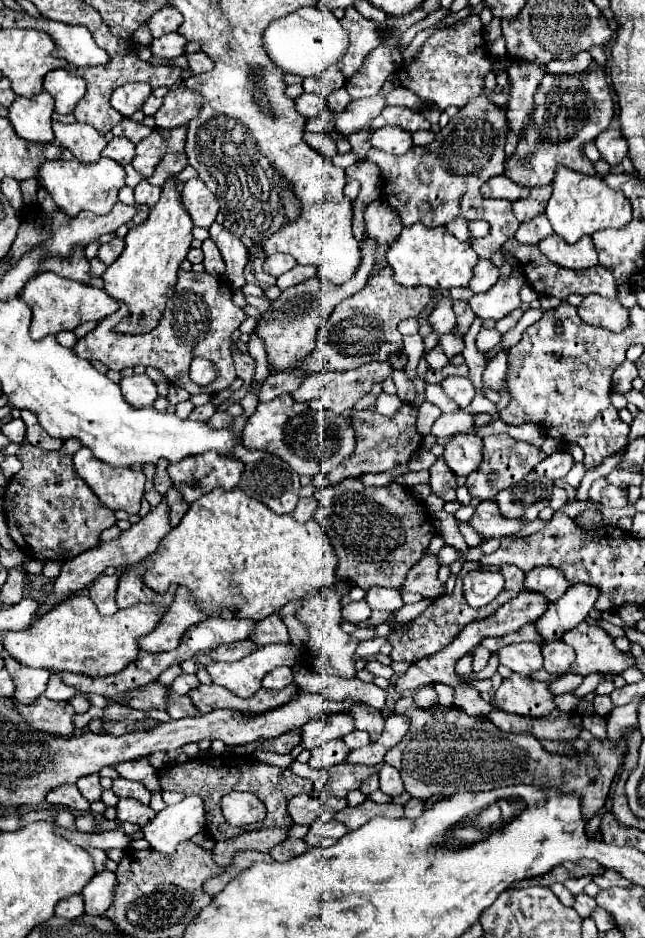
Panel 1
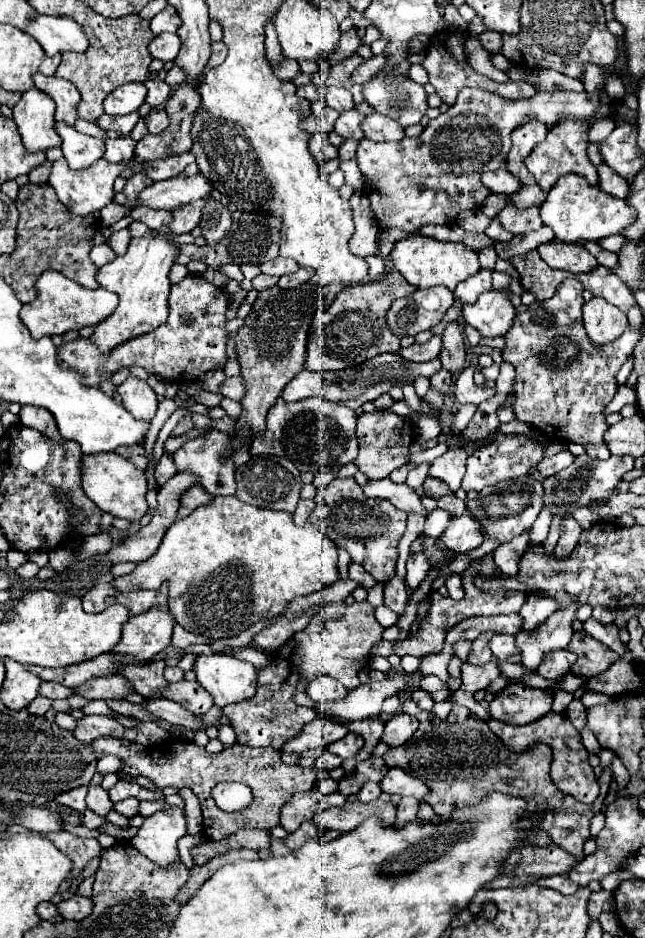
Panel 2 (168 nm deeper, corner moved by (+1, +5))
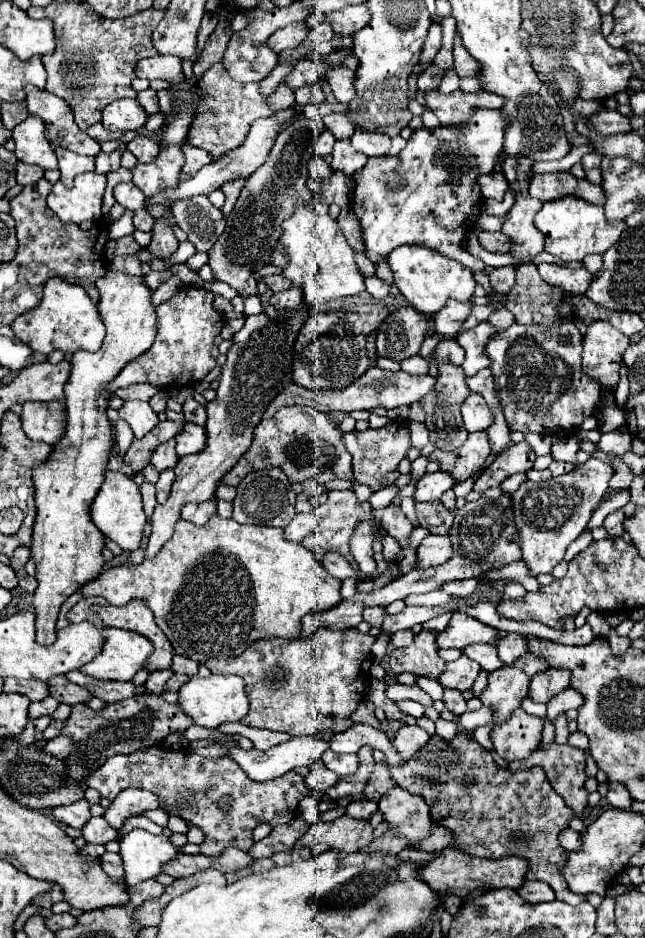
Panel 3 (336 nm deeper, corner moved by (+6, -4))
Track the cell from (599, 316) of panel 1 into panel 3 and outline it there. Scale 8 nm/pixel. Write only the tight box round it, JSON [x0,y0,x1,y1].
[581,321,629,387]

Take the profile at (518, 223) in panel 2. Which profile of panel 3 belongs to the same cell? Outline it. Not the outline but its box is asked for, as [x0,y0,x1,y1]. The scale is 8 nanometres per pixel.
[479,231,511,253]

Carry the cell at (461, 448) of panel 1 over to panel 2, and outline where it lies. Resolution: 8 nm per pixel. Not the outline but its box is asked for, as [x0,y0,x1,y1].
[430,446,468,490]

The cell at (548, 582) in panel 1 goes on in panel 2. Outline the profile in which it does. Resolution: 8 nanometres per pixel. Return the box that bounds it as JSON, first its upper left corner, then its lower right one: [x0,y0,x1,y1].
[518,594,558,632]

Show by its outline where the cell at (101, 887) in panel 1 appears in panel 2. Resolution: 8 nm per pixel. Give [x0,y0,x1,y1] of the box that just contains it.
[58,896,92,920]

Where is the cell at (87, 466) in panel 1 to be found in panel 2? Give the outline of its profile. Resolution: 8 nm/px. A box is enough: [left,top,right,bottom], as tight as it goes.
[82,452,148,522]

